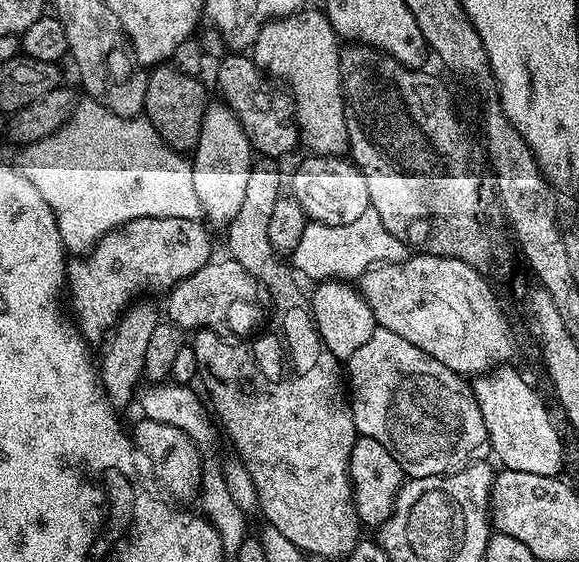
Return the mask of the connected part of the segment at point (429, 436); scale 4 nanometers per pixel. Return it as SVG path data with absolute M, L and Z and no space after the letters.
M375 327L372 338L352 354L348 361L348 395L359 436L378 440L380 446L396 458L407 477L450 476L468 467L477 457L474 455L487 447L484 418L467 377L448 370L447 366L436 362L436 358L424 354L424 350L412 346L412 342L400 338L400 334L392 334L387 328Z

